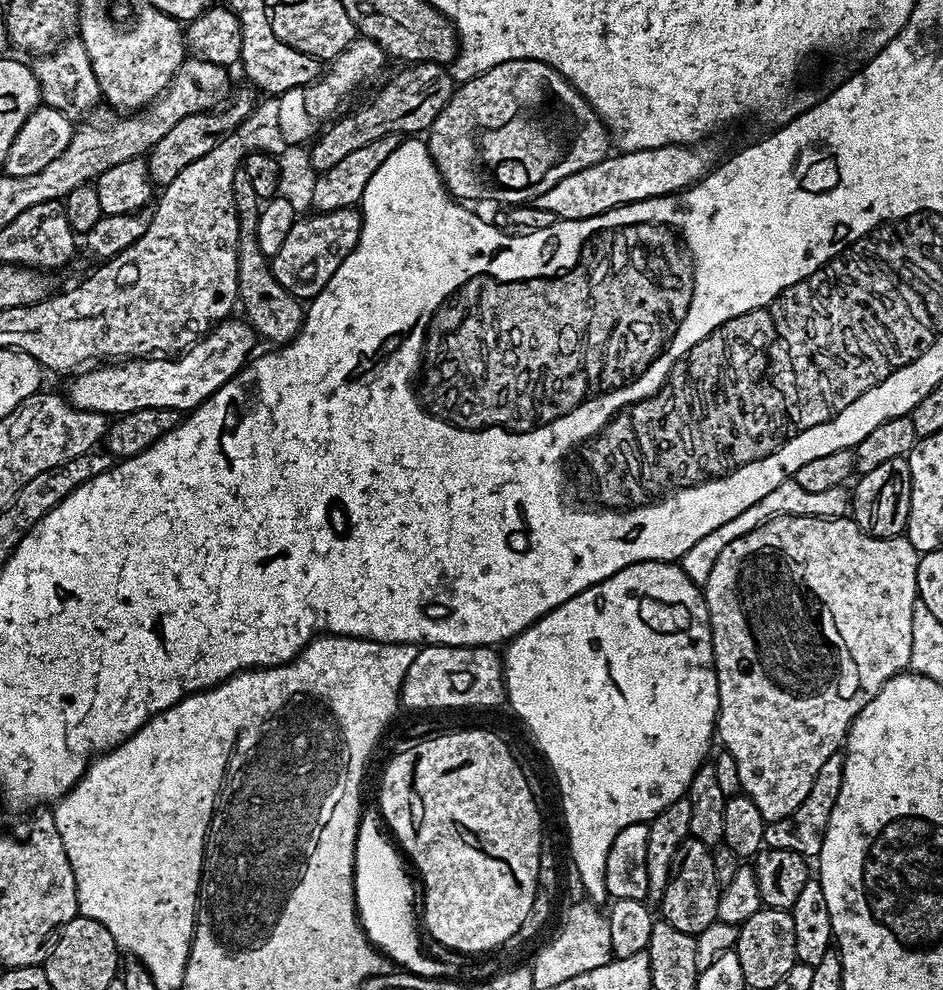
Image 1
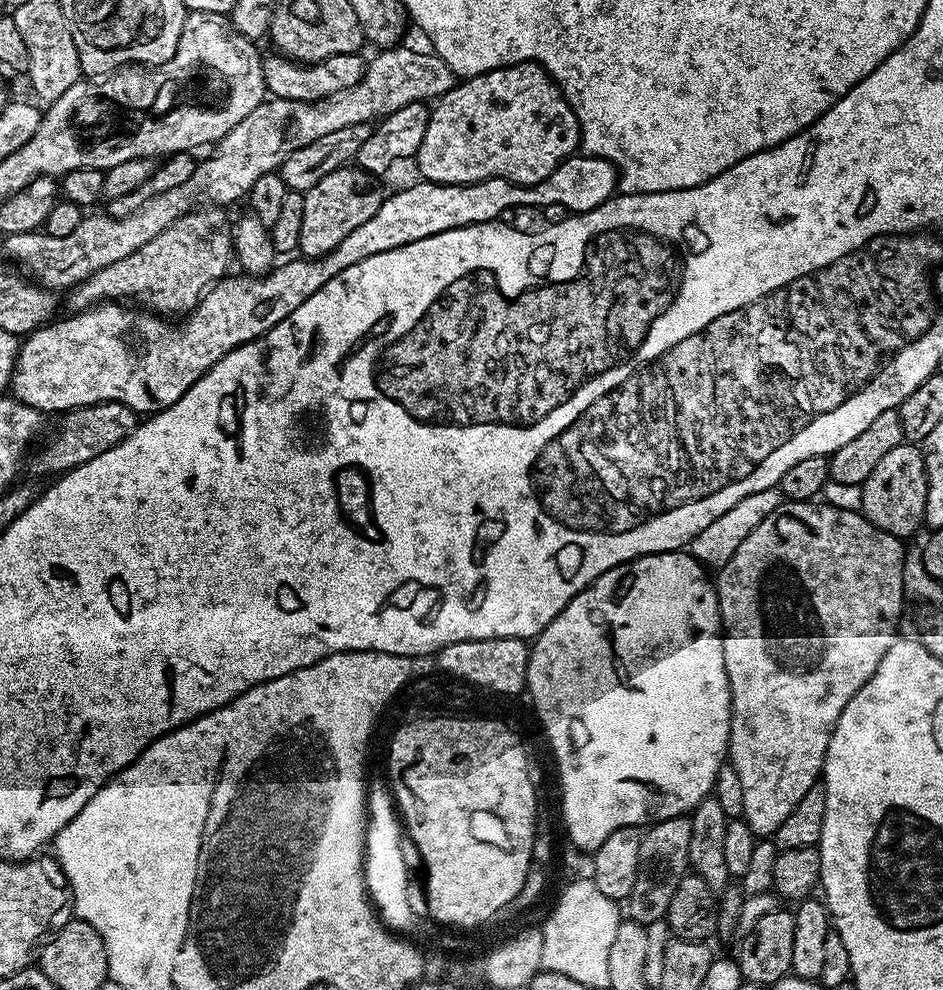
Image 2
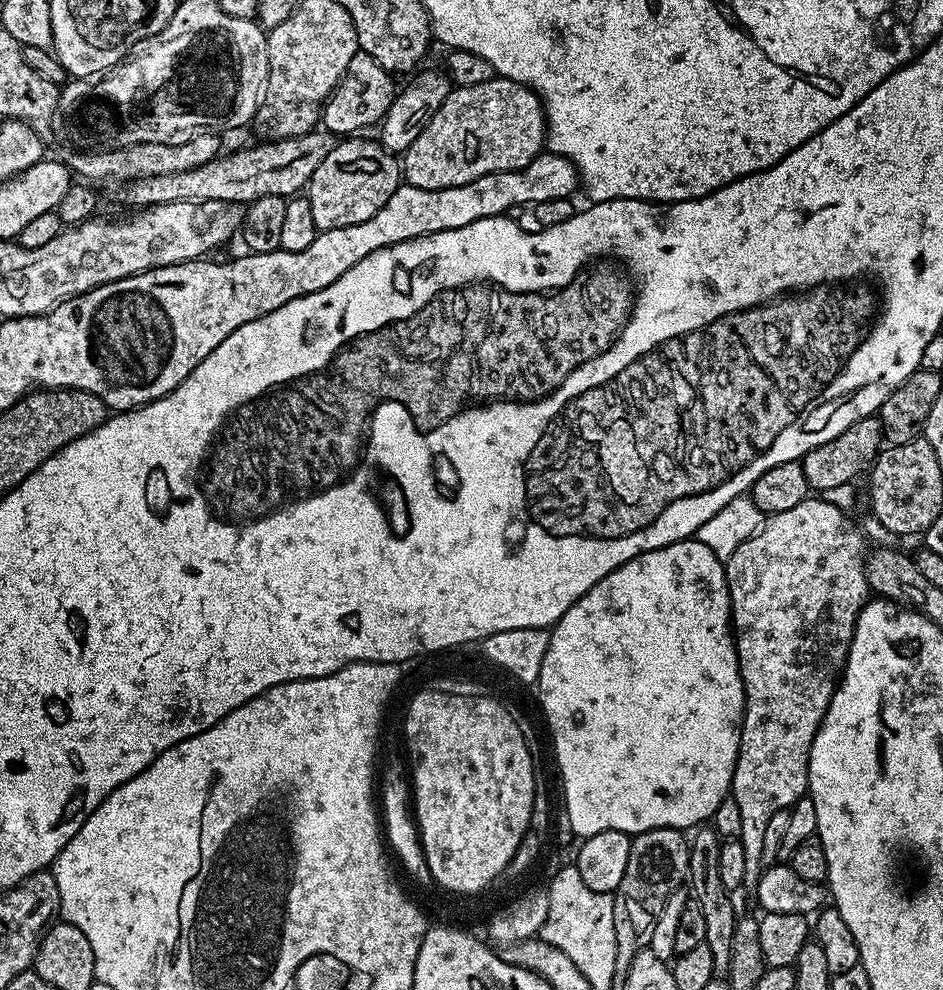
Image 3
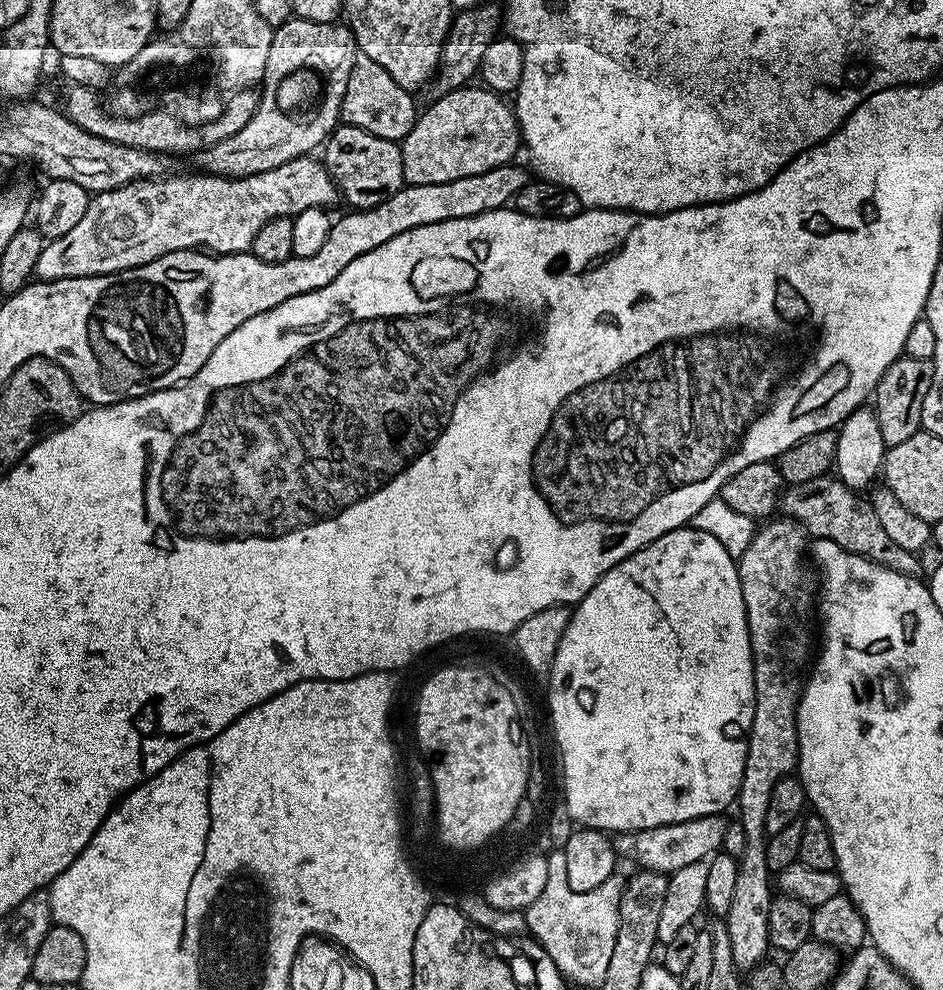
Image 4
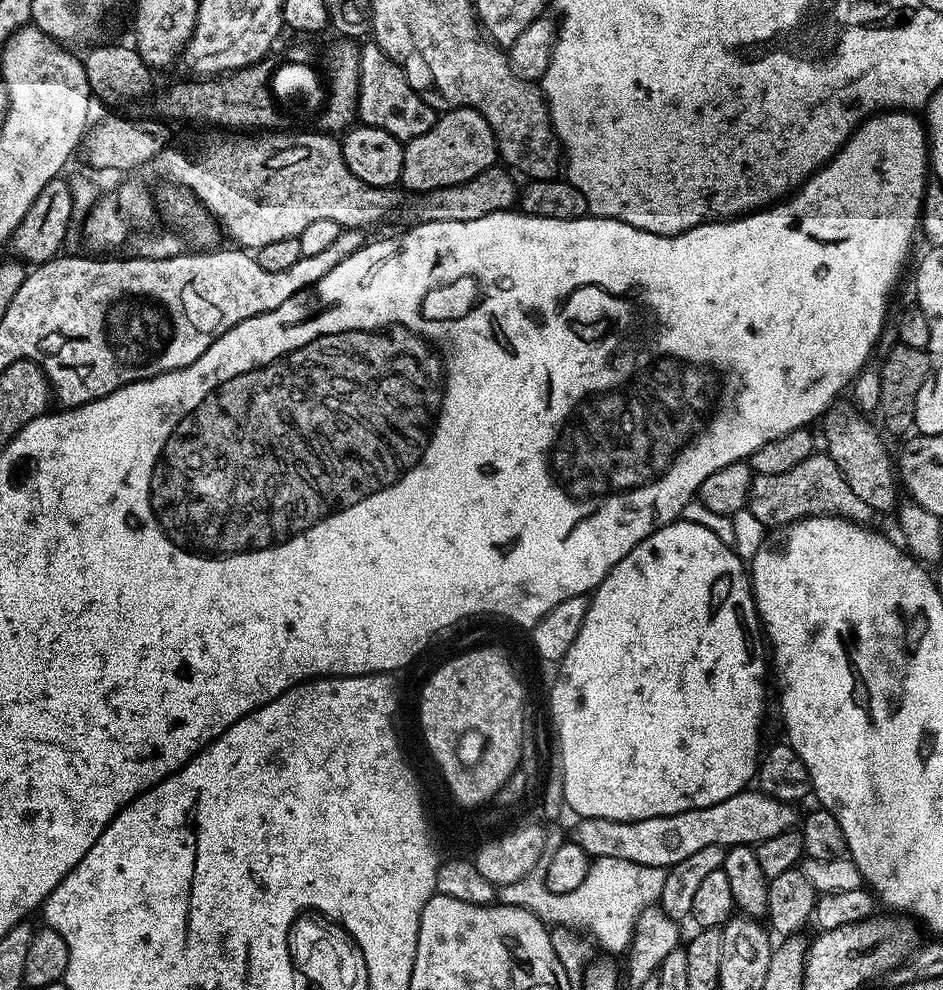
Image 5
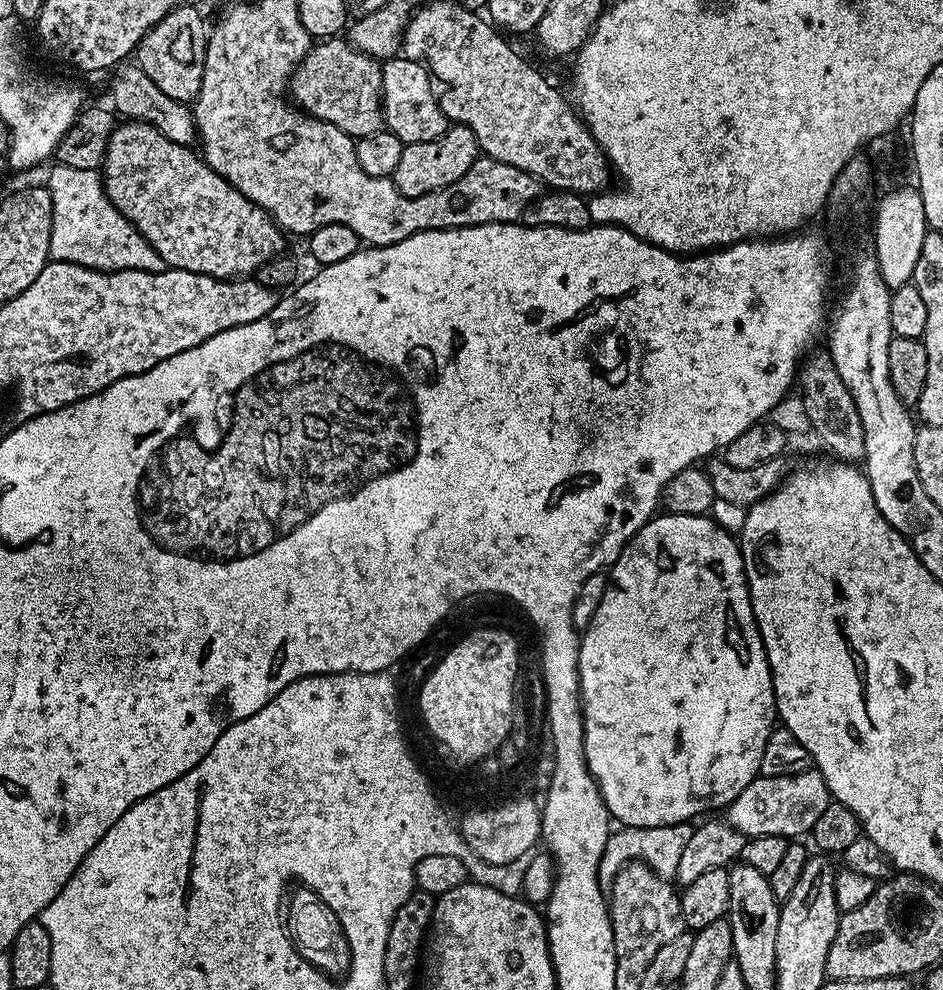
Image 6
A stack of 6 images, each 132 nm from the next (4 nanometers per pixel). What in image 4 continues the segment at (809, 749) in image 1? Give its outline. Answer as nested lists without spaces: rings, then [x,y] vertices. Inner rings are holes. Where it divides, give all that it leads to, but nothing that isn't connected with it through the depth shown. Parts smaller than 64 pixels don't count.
[[[779,518],[780,520],[773,519],[771,522],[773,524],[768,524],[759,529],[757,531],[756,537],[752,539],[750,542],[750,546],[746,550],[746,554],[742,554],[738,557],[738,567],[740,569],[740,581],[742,582],[742,598],[746,602],[746,622],[748,623],[748,629],[750,630],[750,646],[752,647],[752,661],[754,662],[754,694],[756,695],[756,701],[754,702],[754,722],[752,723],[752,729],[750,730],[750,734],[748,735],[748,749],[746,750],[746,766],[744,767],[744,773],[742,774],[742,786],[740,787],[740,792],[736,795],[736,804],[738,805],[738,809],[740,808],[740,816],[738,816],[738,823],[742,826],[742,830],[746,830],[746,850],[739,856],[740,861],[740,869],[738,870],[738,879],[736,879],[735,889],[734,889],[734,902],[730,906],[730,910],[728,911],[726,917],[726,923],[728,926],[728,933],[730,934],[730,951],[734,954],[734,962],[736,963],[736,967],[741,970],[753,970],[759,967],[760,964],[764,963],[766,957],[768,955],[767,952],[770,952],[770,945],[768,942],[768,923],[770,922],[770,906],[772,905],[774,899],[774,876],[773,873],[769,872],[768,867],[766,866],[766,833],[764,827],[766,826],[766,810],[770,810],[770,798],[774,794],[774,786],[778,786],[778,782],[784,776],[793,775],[797,771],[798,765],[800,763],[800,747],[798,746],[798,726],[796,725],[796,711],[798,710],[798,706],[800,705],[800,696],[804,692],[804,685],[806,683],[806,677],[809,675],[810,672],[810,665],[813,663],[814,660],[814,644],[812,648],[812,620],[808,615],[812,612],[812,596],[814,600],[814,592],[811,592],[808,589],[808,576],[804,573],[804,556],[806,560],[806,533],[801,527],[801,525],[797,524],[794,520],[789,520],[787,518]]]

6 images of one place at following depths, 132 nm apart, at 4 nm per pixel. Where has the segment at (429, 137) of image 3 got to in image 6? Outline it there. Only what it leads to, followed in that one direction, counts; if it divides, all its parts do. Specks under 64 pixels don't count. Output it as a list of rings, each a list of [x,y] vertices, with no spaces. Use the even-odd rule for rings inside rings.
[[[453,123],[448,131],[430,142],[405,144],[402,158],[398,158],[398,166],[392,171],[391,180],[398,186],[402,194],[410,198],[418,198],[422,194],[430,194],[458,182],[470,166],[481,155],[480,144],[465,124]]]

